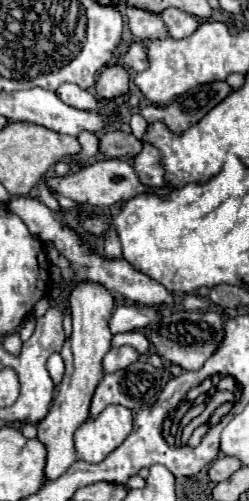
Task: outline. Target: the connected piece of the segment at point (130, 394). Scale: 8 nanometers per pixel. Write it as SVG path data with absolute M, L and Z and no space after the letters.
M138 360L136 364L130 364L124 370L104 374L92 398L90 418L96 418L110 404L120 404L130 410L146 408L148 404L156 402L160 390L160 372L152 364Z

